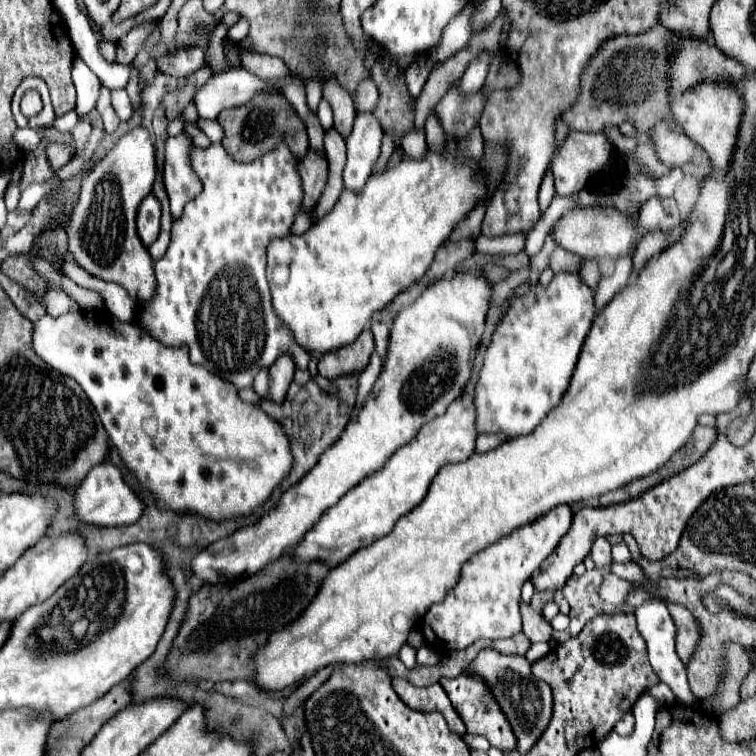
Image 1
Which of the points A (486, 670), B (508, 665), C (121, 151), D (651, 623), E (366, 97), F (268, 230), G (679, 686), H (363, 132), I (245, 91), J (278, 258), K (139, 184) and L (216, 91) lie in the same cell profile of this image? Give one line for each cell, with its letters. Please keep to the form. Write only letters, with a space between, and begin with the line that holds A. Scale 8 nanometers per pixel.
A B
C K
D G
E
F
H
I L
J

